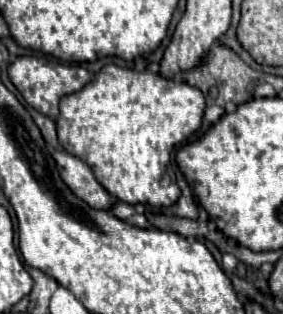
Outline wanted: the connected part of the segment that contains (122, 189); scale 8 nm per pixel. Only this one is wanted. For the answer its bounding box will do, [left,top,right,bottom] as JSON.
[57,63,205,207]

